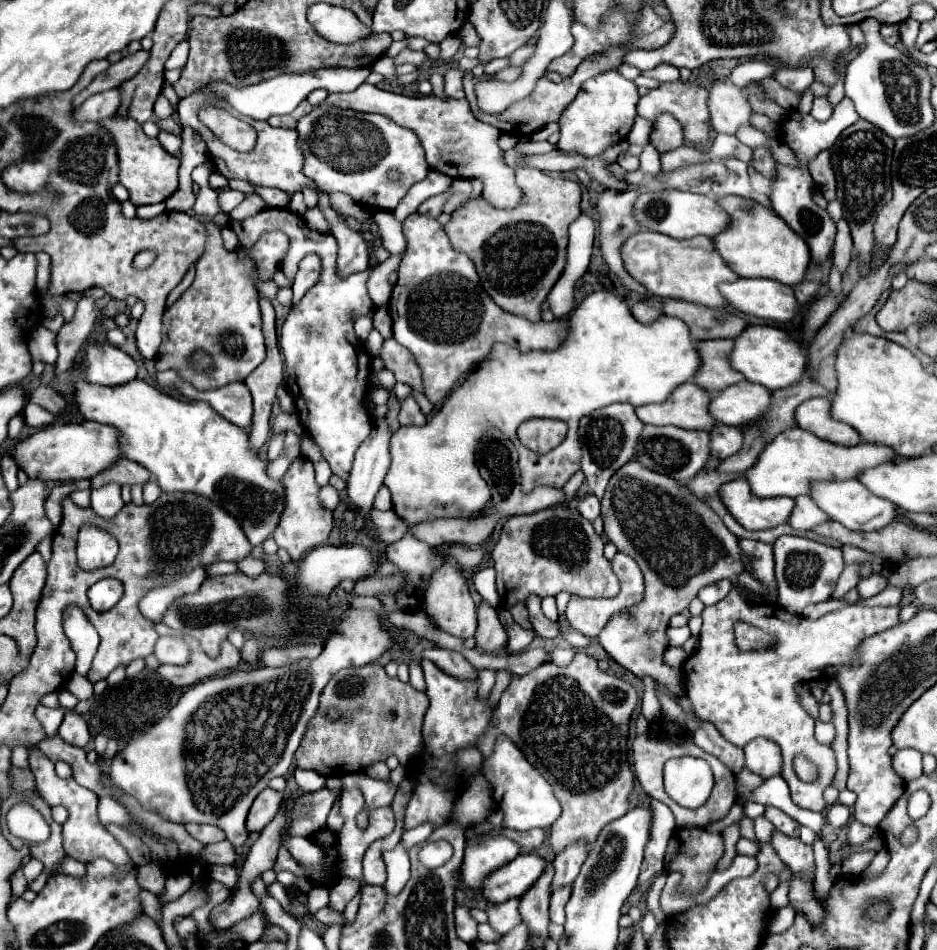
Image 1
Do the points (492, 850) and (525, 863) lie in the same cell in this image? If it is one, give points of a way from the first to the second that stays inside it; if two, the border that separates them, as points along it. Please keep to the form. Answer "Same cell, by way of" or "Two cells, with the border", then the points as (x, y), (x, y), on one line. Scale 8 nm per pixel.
Two cells, with the border (479, 892), (483, 887), (483, 881), (488, 876), (491, 876), (492, 872), (508, 865), (508, 862), (512, 862), (514, 858), (517, 858), (520, 852)

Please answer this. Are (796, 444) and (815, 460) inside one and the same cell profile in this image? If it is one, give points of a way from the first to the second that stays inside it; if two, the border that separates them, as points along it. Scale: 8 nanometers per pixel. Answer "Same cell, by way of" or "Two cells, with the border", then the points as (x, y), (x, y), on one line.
Same cell, by way of (799, 460)

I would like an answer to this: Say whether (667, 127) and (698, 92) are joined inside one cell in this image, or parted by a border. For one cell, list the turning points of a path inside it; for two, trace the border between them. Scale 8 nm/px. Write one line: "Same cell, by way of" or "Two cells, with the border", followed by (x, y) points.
Two cells, with the border (653, 125), (655, 125), (661, 115), (669, 114), (669, 117), (674, 117), (678, 124), (680, 124), (681, 133), (683, 133), (686, 144)

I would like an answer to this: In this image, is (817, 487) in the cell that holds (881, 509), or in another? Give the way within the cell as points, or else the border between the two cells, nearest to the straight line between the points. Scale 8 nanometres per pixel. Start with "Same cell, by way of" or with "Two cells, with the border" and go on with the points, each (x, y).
Same cell, by way of (875, 509)

